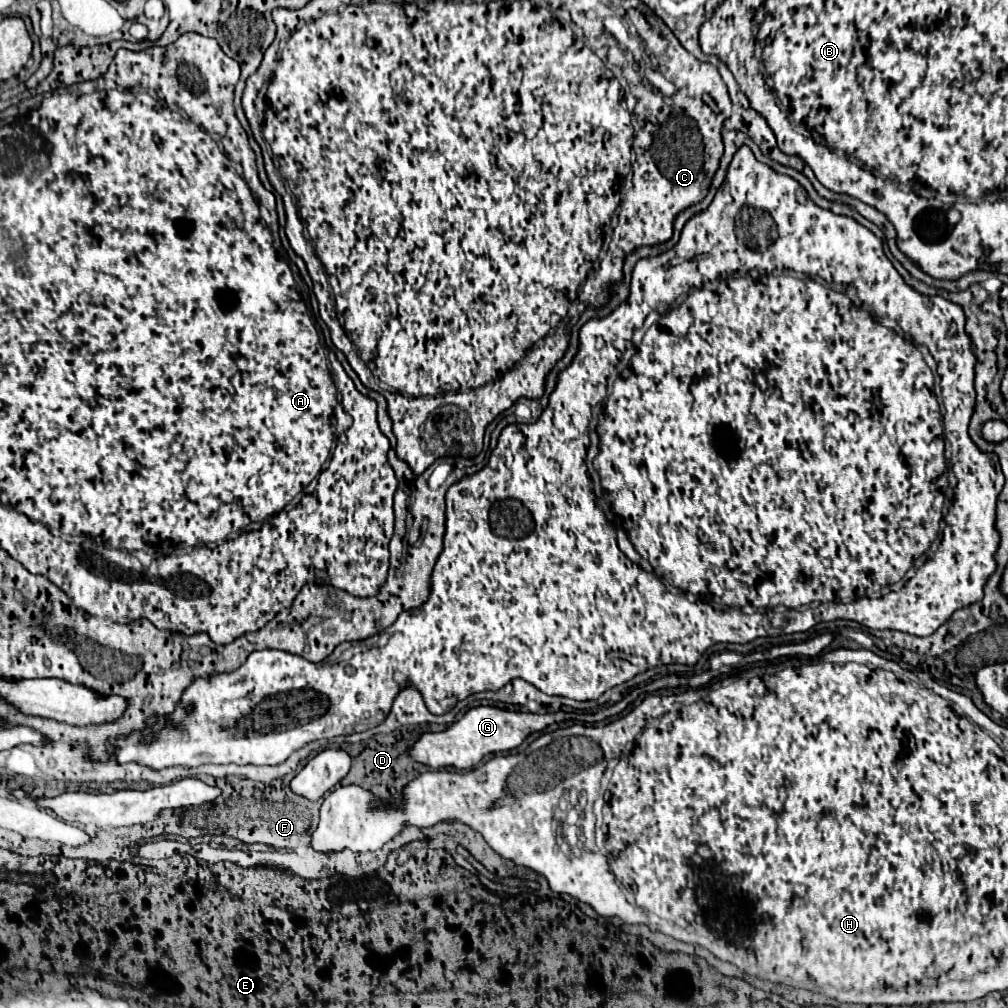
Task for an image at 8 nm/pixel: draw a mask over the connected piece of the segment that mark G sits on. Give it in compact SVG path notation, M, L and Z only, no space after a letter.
M476 706L470 708L460 720L450 724L442 732L424 732L420 738L408 748L408 756L414 762L426 764L434 770L454 768L454 770L470 770L474 768L486 754L496 754L504 750L518 748L528 734L540 732L550 724L560 722L560 712L534 714L520 710L506 710L500 706Z

